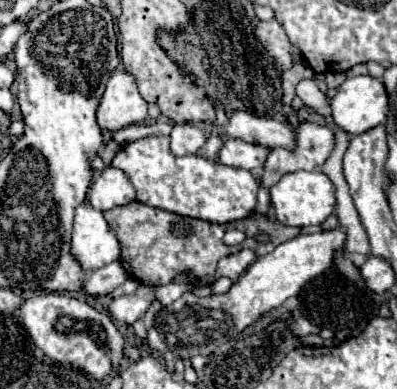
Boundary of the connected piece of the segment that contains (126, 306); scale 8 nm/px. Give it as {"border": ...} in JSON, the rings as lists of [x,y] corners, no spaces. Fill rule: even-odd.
{"border":[[[142,283],[134,295],[112,299],[108,305],[108,311],[118,321],[132,325],[138,319],[144,319],[144,315],[148,313],[152,303],[154,303],[154,287]]]}

